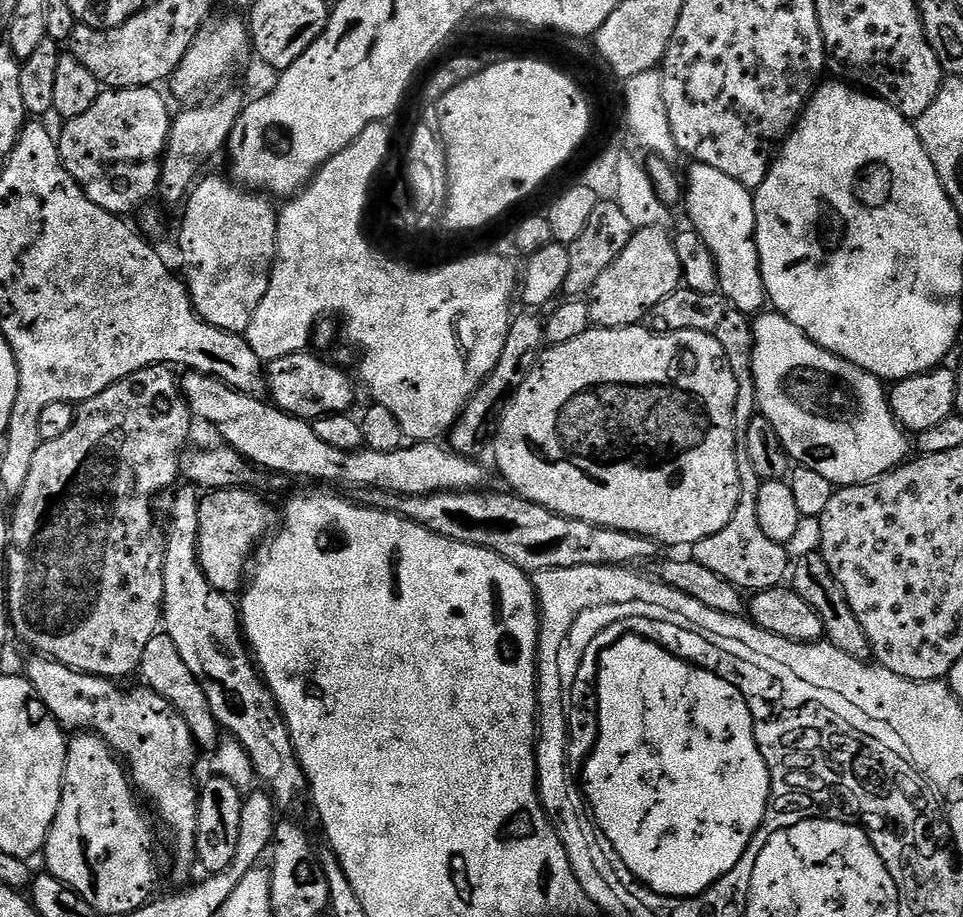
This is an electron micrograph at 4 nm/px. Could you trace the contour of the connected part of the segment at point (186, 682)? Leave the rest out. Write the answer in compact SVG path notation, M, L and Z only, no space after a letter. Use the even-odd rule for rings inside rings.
M159 635L150 638L145 652L142 653L139 675L144 676L143 683L154 689L162 698L166 698L166 702L170 702L170 706L183 718L186 726L190 726L196 739L197 749L204 751L205 748L205 753L208 754L215 752L216 745L222 739L222 729L214 718L214 710L210 710L210 702L206 702L206 694L198 678L194 678L194 674L190 674L190 666L182 662L182 654L178 654L178 646L174 646L172 640L161 638Z

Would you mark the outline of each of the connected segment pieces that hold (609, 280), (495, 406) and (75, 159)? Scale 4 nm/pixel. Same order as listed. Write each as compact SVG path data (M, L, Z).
M667 227L637 228L630 242L610 266L606 266L602 278L594 282L586 303L592 324L597 328L631 328L639 325L648 311L659 309L666 297L681 287L683 268L675 249L673 237Z
M528 314L532 316L517 315L512 323L508 326L508 333L506 334L506 346L502 346L502 358L498 358L498 366L494 366L494 370L488 377L482 381L478 386L475 394L468 399L468 404L460 412L460 417L456 419L456 425L452 427L450 433L450 447L452 451L459 456L467 458L475 457L476 451L483 446L484 443L491 441L494 436L494 429L500 423L500 416L504 413L504 407L512 399L512 395L518 390L518 386L522 386L522 382L526 382L526 378L534 370L536 361L540 359L540 353L545 347L546 341L544 339L545 321L539 320L539 315Z
M159 87L150 88L109 88L101 91L99 98L86 110L86 114L78 114L78 118L67 121L64 129L58 132L60 157L64 169L71 174L74 182L94 202L94 206L102 206L115 216L127 217L128 212L143 209L151 196L157 195L160 186L160 166L164 159L164 151L168 149L168 135L172 129L174 112L168 109Z

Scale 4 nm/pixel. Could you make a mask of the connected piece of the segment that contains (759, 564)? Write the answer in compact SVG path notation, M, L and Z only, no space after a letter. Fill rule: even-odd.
M737 449L738 478L740 479L740 497L738 506L726 526L718 530L710 538L702 538L691 545L691 559L697 560L706 570L726 578L736 588L748 594L762 590L781 587L790 576L790 557L785 545L770 542L766 534L762 534L762 526L758 526L758 490L762 483L760 475L750 462L750 454L744 449Z

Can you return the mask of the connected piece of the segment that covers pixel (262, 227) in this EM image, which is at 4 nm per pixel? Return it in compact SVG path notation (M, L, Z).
M208 176L199 181L188 193L183 205L184 217L180 220L180 260L184 263L184 272L182 271L182 279L188 286L188 293L192 299L192 304L196 308L200 319L206 321L210 326L214 326L223 332L235 332L237 334L247 333L250 322L254 318L254 310L258 310L258 306L262 302L262 298L266 298L266 290L270 286L270 278L272 277L272 268L276 265L276 239L278 238L278 226L276 218L278 215L277 205L272 205L273 201L267 195L261 194L255 190L249 190L231 179L223 180L220 176Z

